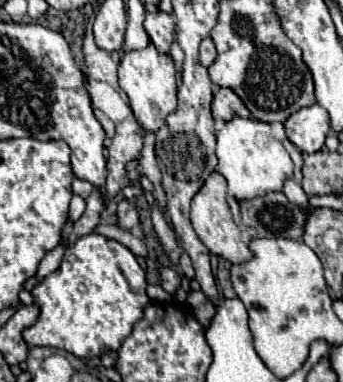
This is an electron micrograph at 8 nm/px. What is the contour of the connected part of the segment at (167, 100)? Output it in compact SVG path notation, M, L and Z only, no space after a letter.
M151 43L141 51L129 51L119 65L119 85L127 93L131 109L145 131L157 131L169 113L177 107L177 71L175 61L167 53L159 53Z

